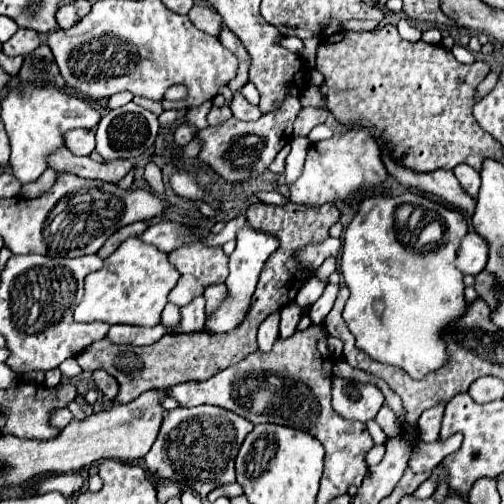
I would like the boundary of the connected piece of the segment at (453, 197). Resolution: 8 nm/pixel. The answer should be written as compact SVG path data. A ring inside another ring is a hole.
M384 151L384 165L386 165L388 173L394 175L404 187L410 187L410 189L416 187L422 193L438 197L452 209L464 211L468 215L474 213L476 199L462 191L462 187L458 185L458 179L454 177L452 171L438 169L434 173L414 173L410 169L402 169L400 165L394 165L394 161L390 161L386 157L386 151Z

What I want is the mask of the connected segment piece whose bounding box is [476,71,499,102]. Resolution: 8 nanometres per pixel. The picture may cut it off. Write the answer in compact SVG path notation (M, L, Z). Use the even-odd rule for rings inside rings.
M491 71L480 83L476 92L476 102L486 96L496 85L499 75Z

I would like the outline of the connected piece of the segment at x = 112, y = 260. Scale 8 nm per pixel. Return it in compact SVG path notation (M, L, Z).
M126 239L106 261L104 267L86 277L84 299L74 309L74 321L92 323L104 321L108 325L140 325L154 327L160 323L160 313L168 303L168 293L178 283L180 273L168 263L168 255L142 241Z

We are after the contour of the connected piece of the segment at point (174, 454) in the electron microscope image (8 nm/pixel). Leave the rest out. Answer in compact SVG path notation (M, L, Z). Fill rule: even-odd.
M198 405L190 409L172 409L166 413L160 435L144 457L146 467L154 479L174 481L194 489L200 497L206 497L212 489L236 481L234 459L236 453L254 425L244 417L212 405Z

